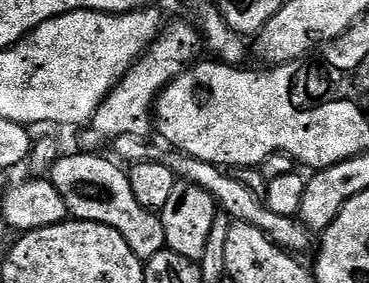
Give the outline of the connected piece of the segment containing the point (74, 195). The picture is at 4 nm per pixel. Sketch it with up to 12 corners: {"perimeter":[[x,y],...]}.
{"perimeter":[[98,152],[60,157],[48,181],[69,217],[116,228],[143,260],[166,249],[129,173]]}

